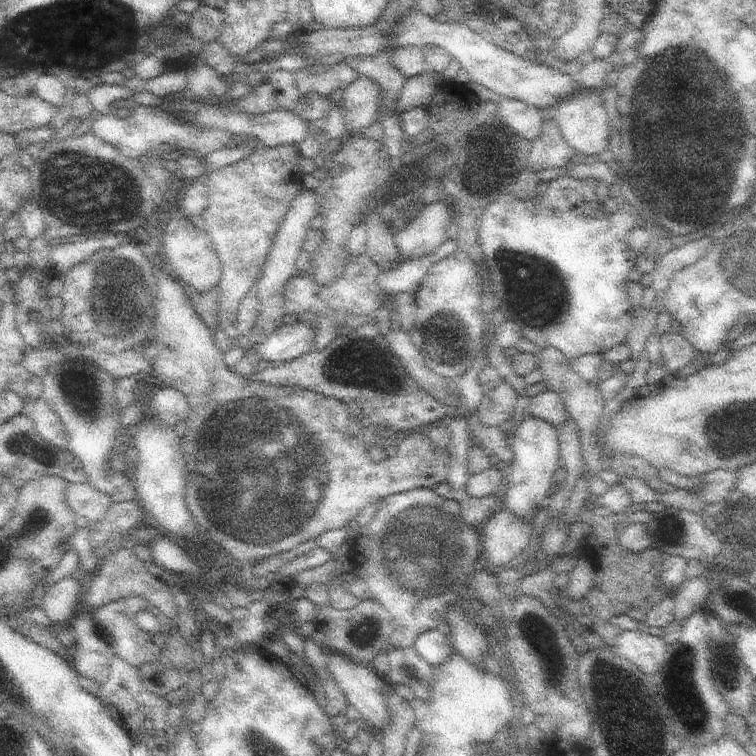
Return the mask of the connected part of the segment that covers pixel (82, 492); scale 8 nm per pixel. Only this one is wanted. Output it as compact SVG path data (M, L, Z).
M89 482L85 484L69 484L67 486L67 502L75 516L79 516L81 522L89 524L91 528L101 522L101 518L107 514L109 506L113 506L111 498L91 486Z

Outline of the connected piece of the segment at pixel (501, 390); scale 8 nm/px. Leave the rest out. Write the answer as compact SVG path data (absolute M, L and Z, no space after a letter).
M505 380L497 388L493 388L489 394L485 392L485 398L477 412L481 424L489 428L499 428L505 420L511 420L515 406L519 406L517 396L519 394L511 386L507 386Z

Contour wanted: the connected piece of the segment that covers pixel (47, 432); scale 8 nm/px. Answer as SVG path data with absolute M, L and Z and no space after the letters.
M23 394L23 414L33 420L37 432L47 440L51 442L53 446L65 450L69 440L67 440L67 432L65 432L65 426L61 422L61 418L55 414L55 410L51 410L47 406L47 402L43 402L41 398L39 400L31 400L27 394Z

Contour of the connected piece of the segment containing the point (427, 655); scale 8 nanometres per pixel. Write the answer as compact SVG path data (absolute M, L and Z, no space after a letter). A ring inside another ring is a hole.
M441 628L421 634L417 638L417 642L415 642L413 648L415 648L415 652L419 656L423 656L435 668L441 666L441 664L445 664L445 662L449 662L449 658L455 654L453 644L451 644L447 632L443 632Z

